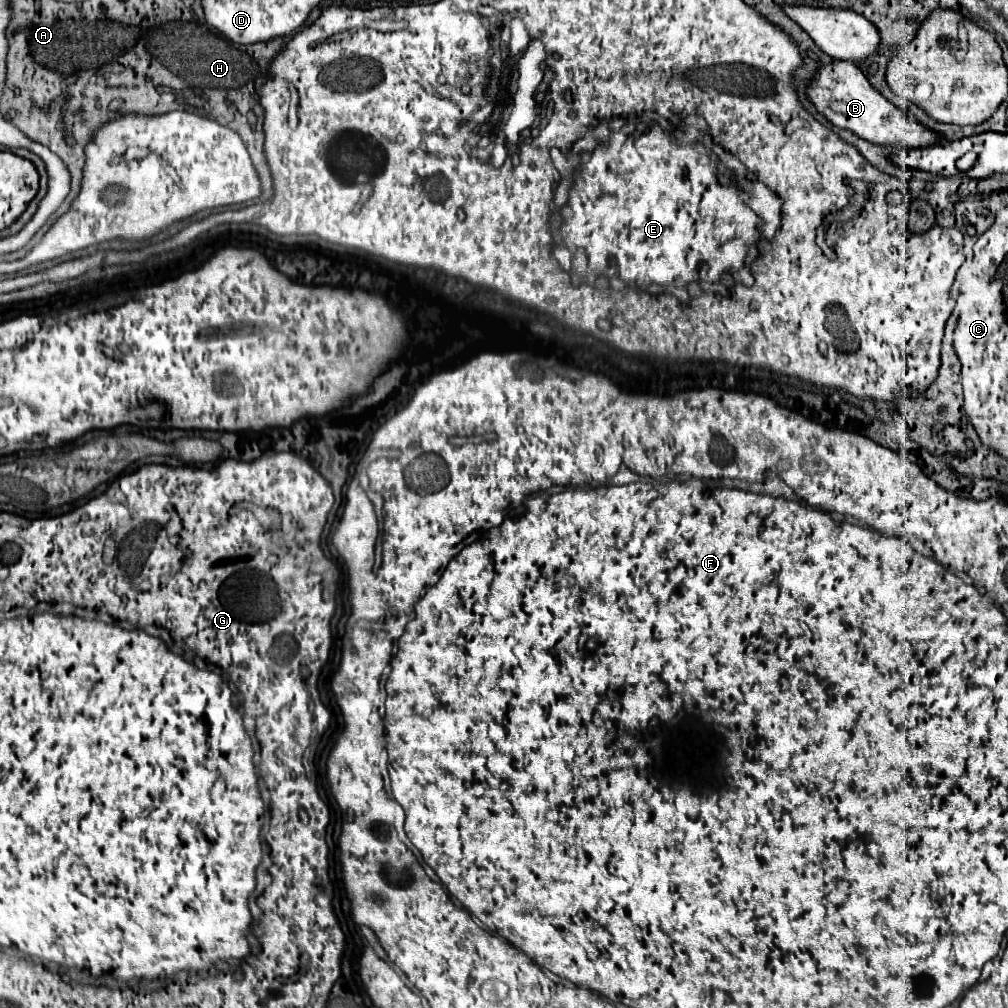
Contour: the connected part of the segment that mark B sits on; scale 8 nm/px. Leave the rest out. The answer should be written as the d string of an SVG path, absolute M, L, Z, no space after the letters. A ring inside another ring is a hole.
M834 60L824 64L816 70L814 78L806 90L808 100L816 106L816 110L828 118L834 126L854 132L856 136L874 142L874 144L888 144L896 150L900 148L918 148L918 146L932 146L938 142L938 134L922 126L910 112L898 110L892 102L888 102L878 90L866 82L866 76L858 70L854 62Z

